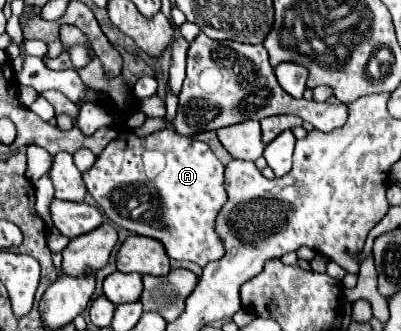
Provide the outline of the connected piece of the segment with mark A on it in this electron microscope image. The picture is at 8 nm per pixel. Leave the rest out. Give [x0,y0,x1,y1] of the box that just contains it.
[84,127,226,267]

